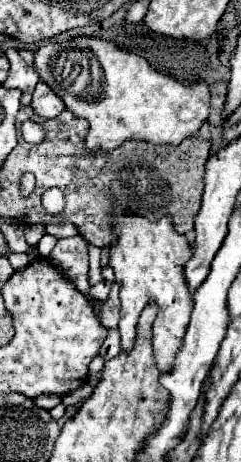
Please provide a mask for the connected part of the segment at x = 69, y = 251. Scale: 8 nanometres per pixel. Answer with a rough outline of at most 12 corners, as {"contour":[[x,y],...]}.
{"contour":[[80,235],[58,241],[50,257],[98,308],[90,289],[88,249]]}

